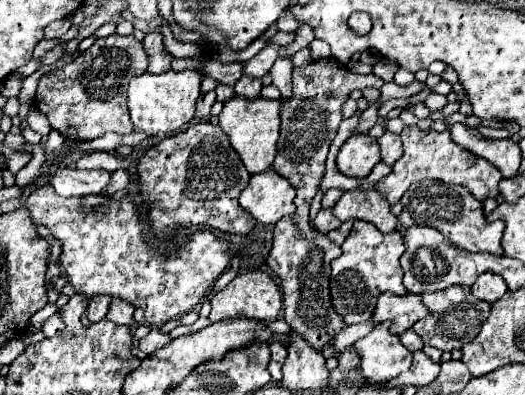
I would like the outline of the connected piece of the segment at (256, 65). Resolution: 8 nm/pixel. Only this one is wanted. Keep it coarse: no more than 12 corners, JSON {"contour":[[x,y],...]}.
{"contour":[[268,43],[244,63],[244,73],[264,77],[278,59],[280,45]]}

